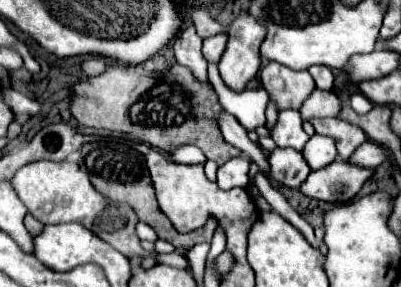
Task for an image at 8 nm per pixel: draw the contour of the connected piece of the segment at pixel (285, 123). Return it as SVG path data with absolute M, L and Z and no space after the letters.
M292 109L280 111L278 123L272 129L270 137L276 141L278 147L292 147L292 149L302 151L304 145L306 145L306 141L308 141L308 135L302 129L302 117L300 117L300 113L292 111Z

